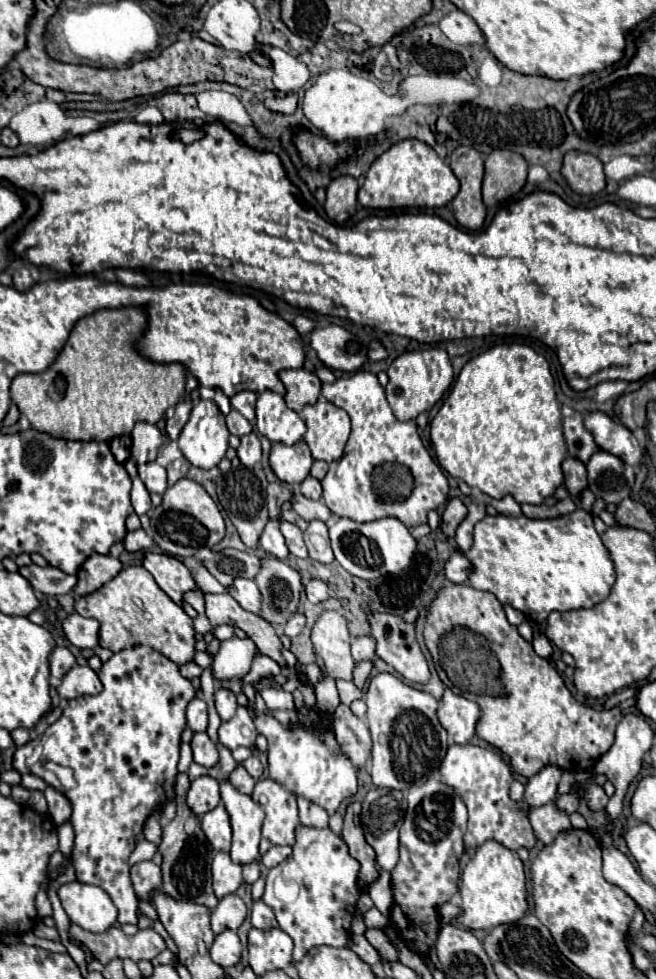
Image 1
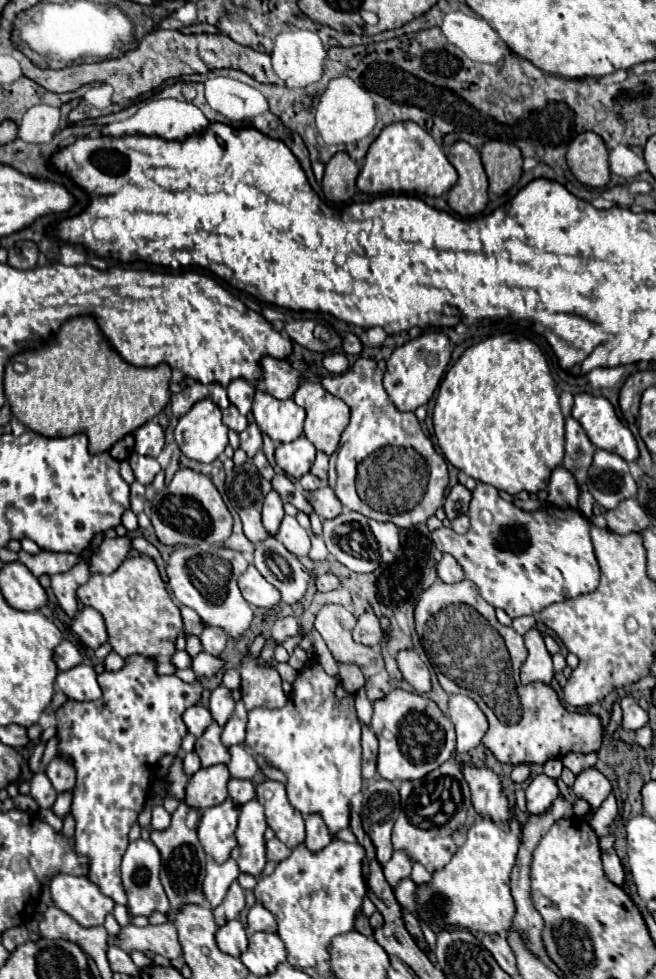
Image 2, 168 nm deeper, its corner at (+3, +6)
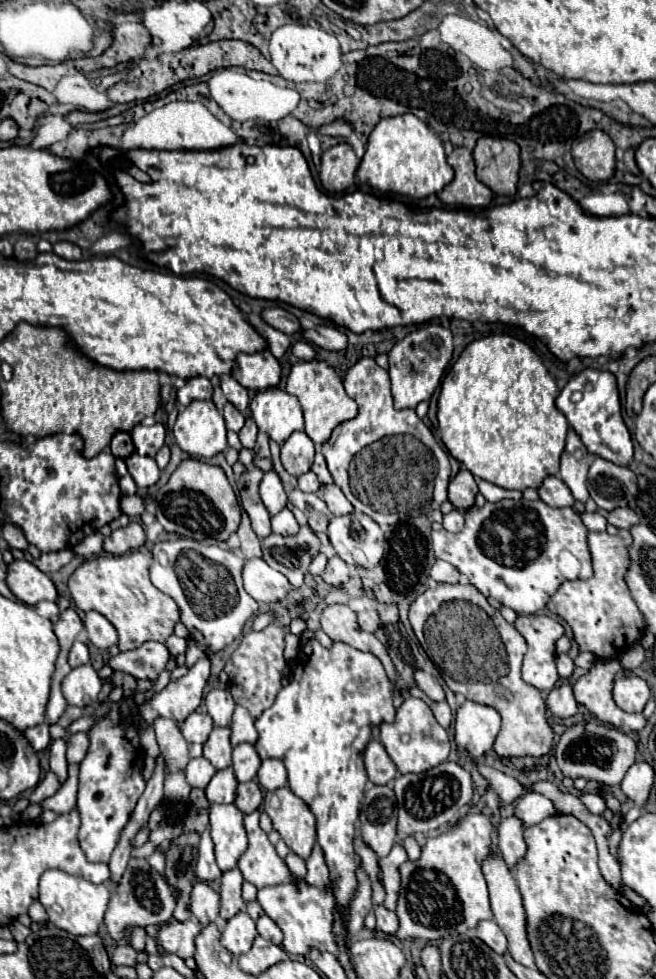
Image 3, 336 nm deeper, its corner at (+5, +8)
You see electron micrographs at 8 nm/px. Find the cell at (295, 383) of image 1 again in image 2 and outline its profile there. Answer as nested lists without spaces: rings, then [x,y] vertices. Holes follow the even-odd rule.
[[[264,356],[260,360],[260,366],[262,366],[262,378],[258,382],[258,388],[272,394],[278,400],[292,398],[296,388],[302,384],[300,372],[292,368],[290,362],[286,360]]]

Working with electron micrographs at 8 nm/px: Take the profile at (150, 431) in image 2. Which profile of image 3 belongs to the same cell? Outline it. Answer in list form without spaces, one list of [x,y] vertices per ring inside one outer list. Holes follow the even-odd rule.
[[[138,424],[132,430],[132,442],[140,456],[156,456],[156,452],[164,446],[164,438],[166,438],[166,428],[162,424],[154,426]]]

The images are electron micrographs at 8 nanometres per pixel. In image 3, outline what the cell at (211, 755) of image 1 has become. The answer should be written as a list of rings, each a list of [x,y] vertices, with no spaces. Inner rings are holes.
[[[214,726],[208,742],[204,744],[204,758],[216,768],[232,766],[232,744],[230,744],[230,730]]]

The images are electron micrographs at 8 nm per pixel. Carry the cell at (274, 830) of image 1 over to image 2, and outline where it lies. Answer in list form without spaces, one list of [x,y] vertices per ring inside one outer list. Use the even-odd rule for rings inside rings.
[[[264,780],[256,786],[258,802],[266,810],[266,822],[274,830],[276,838],[288,848],[304,842],[304,820],[296,808],[288,802],[286,788],[282,782]]]

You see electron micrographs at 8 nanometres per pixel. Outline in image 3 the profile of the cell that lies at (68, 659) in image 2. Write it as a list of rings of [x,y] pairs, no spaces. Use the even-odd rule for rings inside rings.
[[[74,642],[72,648],[70,648],[70,656],[68,656],[68,664],[72,668],[78,668],[82,664],[90,664],[90,652],[88,652],[88,646],[84,642]]]

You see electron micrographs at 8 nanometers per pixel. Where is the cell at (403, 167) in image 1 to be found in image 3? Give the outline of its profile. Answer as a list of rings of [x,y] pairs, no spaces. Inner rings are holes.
[[[402,114],[382,118],[376,124],[356,175],[361,183],[370,184],[370,188],[380,192],[426,198],[440,192],[454,178],[454,170],[448,166],[444,141],[440,136],[414,114]]]

